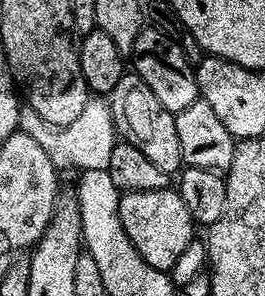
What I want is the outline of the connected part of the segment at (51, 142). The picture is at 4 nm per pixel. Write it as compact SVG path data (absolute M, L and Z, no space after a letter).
M99 97L90 98L87 105L83 107L82 113L75 117L71 125L54 125L51 121L44 121L35 109L28 104L22 104L18 130L25 133L27 137L34 138L46 156L59 171L73 169L75 171L86 171L87 169L108 170L111 159L111 151L117 142L117 134L113 125L113 117L109 111L108 104Z

